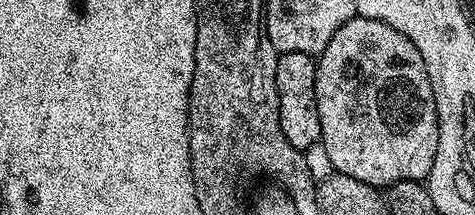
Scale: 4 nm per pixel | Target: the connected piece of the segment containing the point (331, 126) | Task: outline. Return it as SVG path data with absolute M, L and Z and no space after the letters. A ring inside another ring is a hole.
M355 17L346 22L328 41L322 54L316 59L316 105L320 113L320 140L321 150L326 150L326 159L331 163L333 170L339 175L356 177L356 181L364 181L364 185L372 185L379 189L391 187L396 181L416 179L425 180L432 169L432 161L436 161L436 145L438 144L438 114L436 113L436 97L432 93L432 81L428 81L428 69L424 69L424 57L420 57L420 49L404 37L392 25L375 19Z

